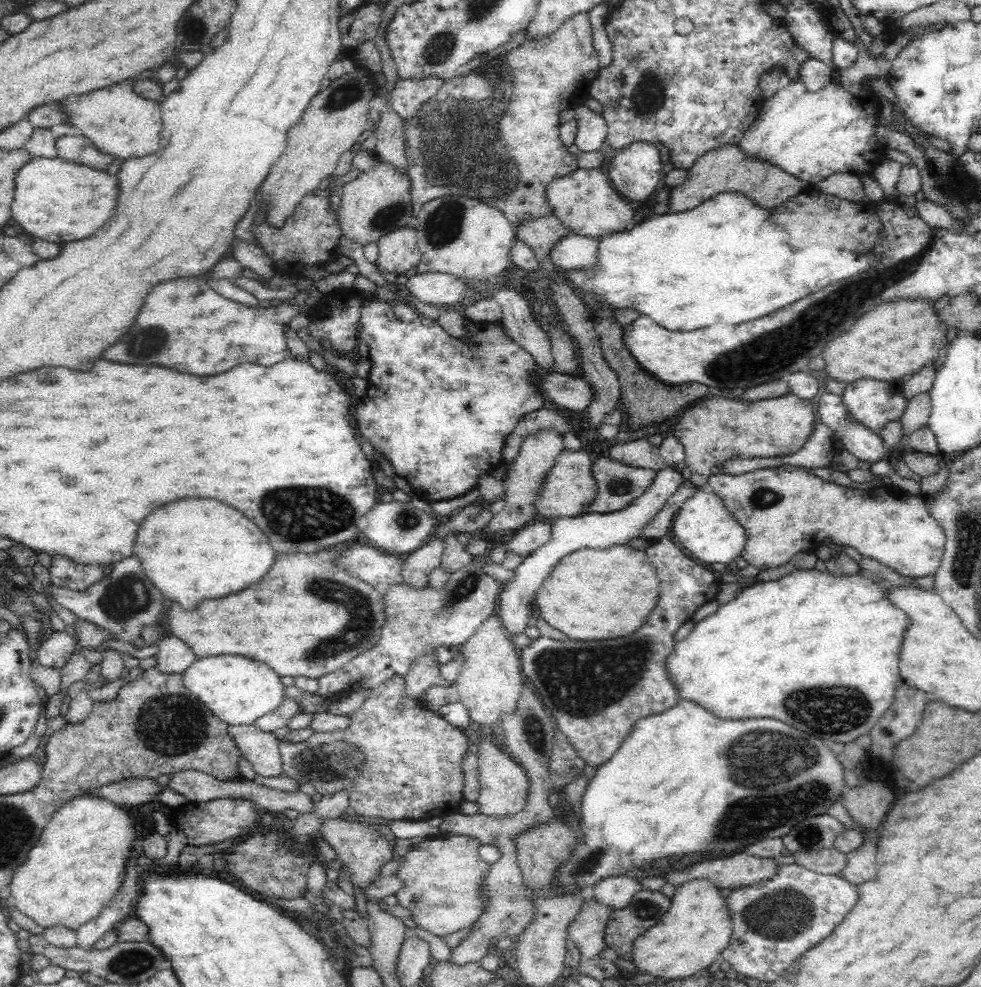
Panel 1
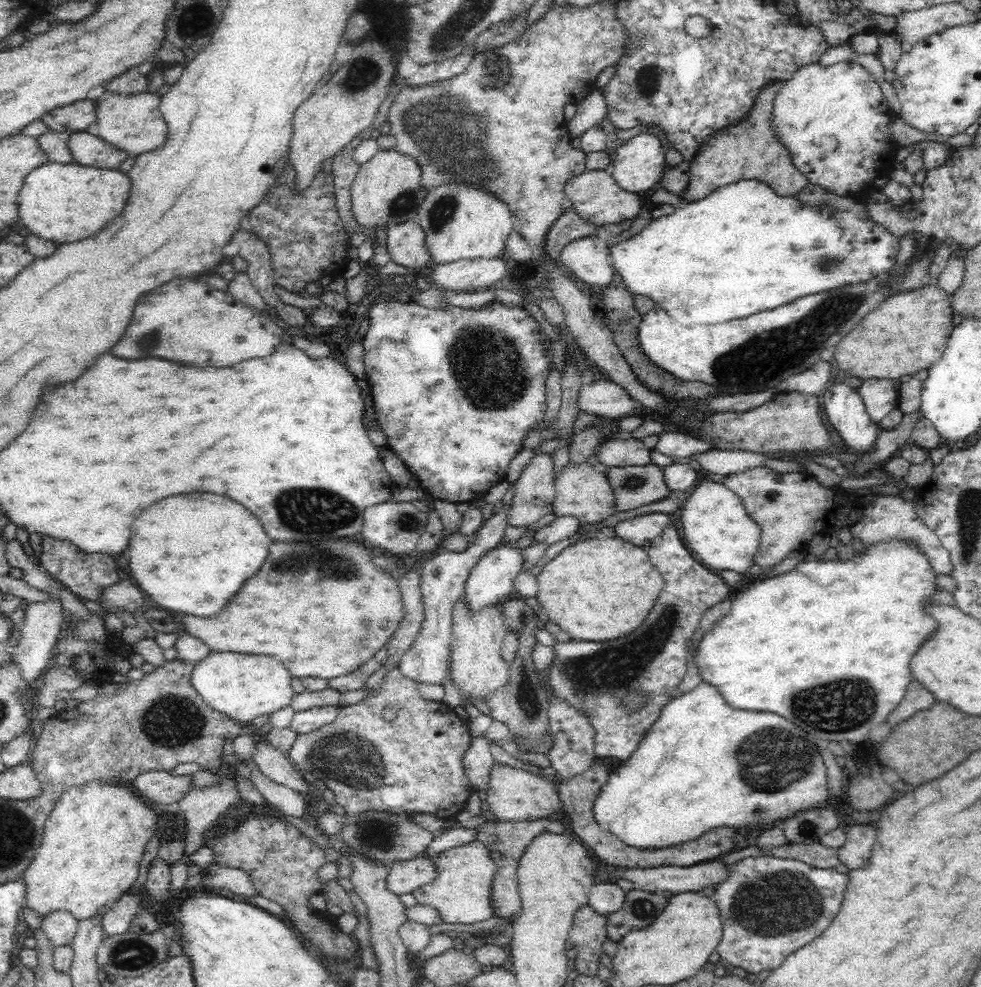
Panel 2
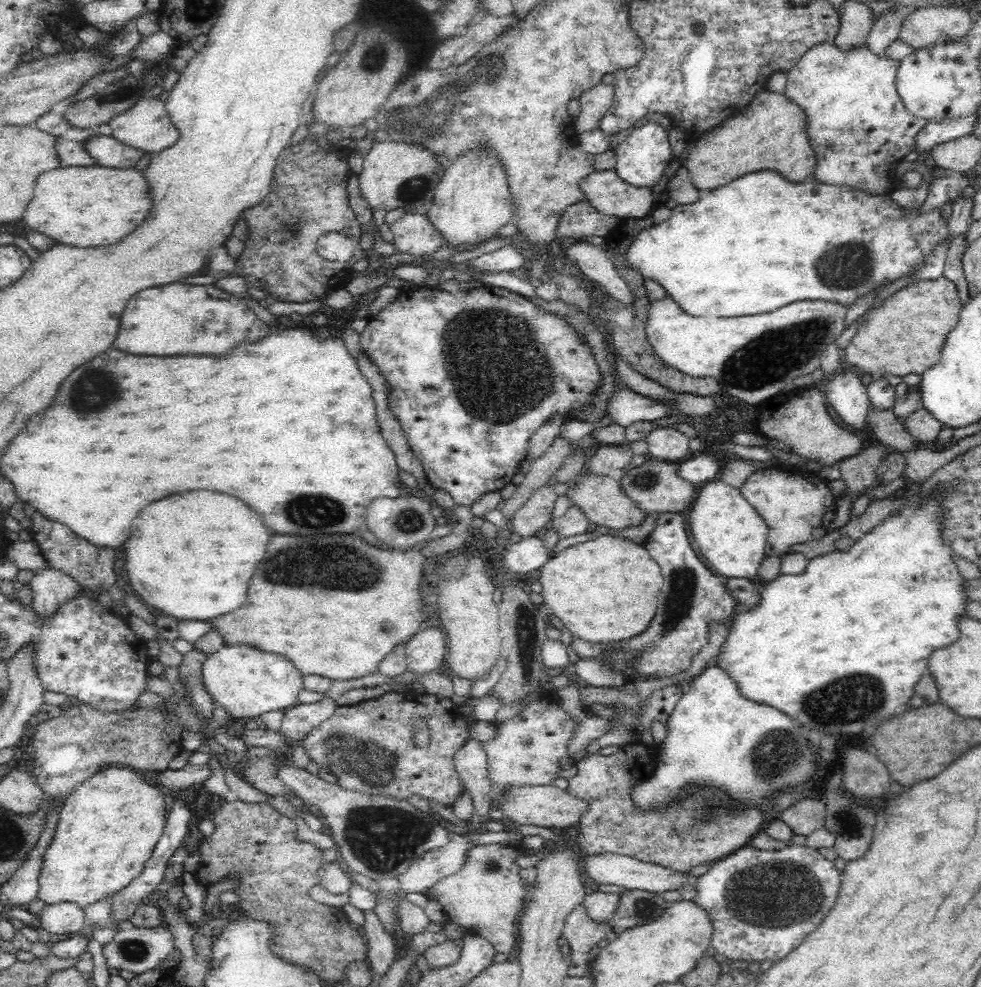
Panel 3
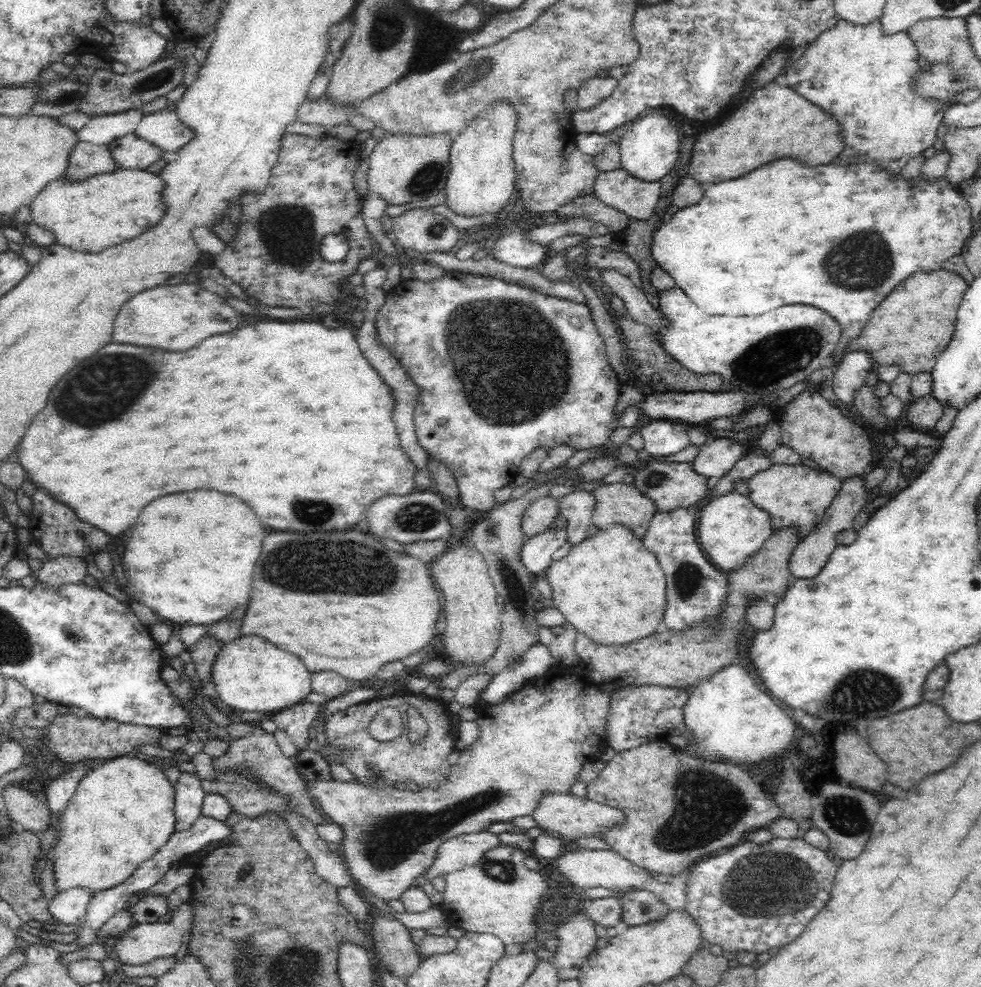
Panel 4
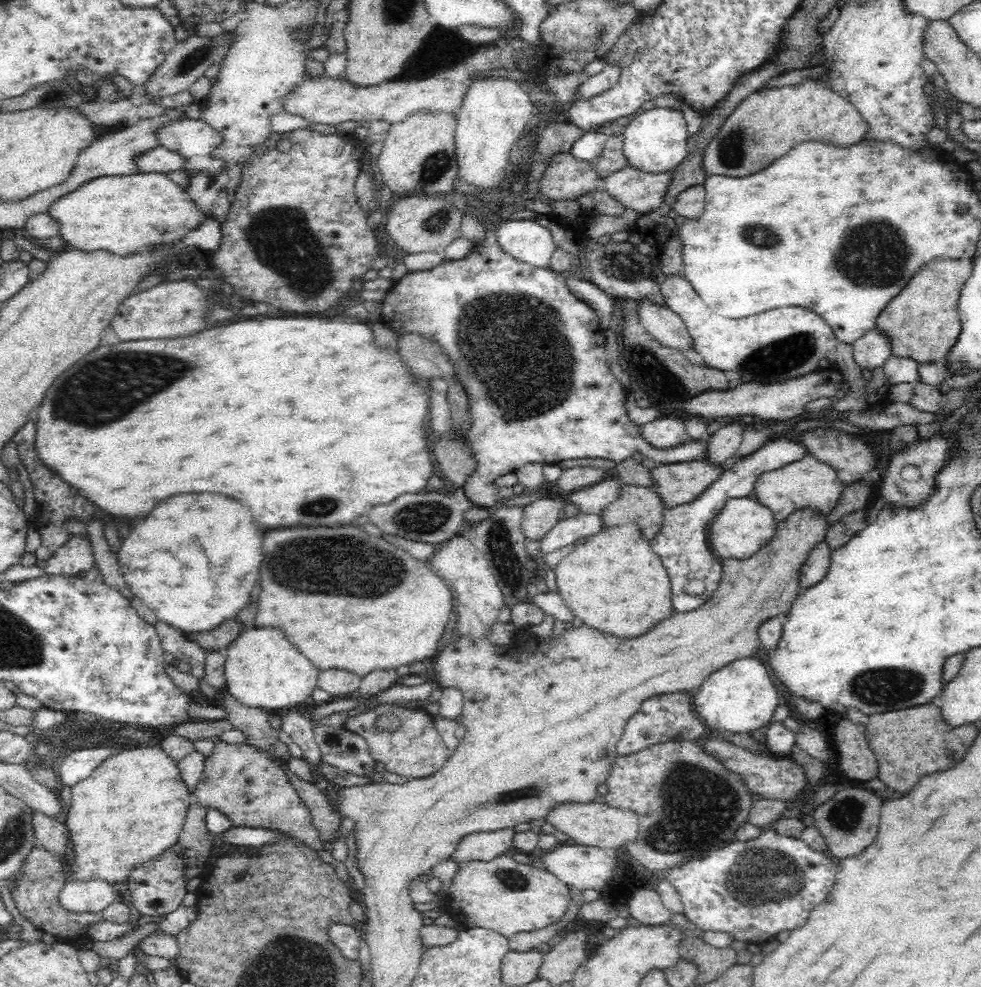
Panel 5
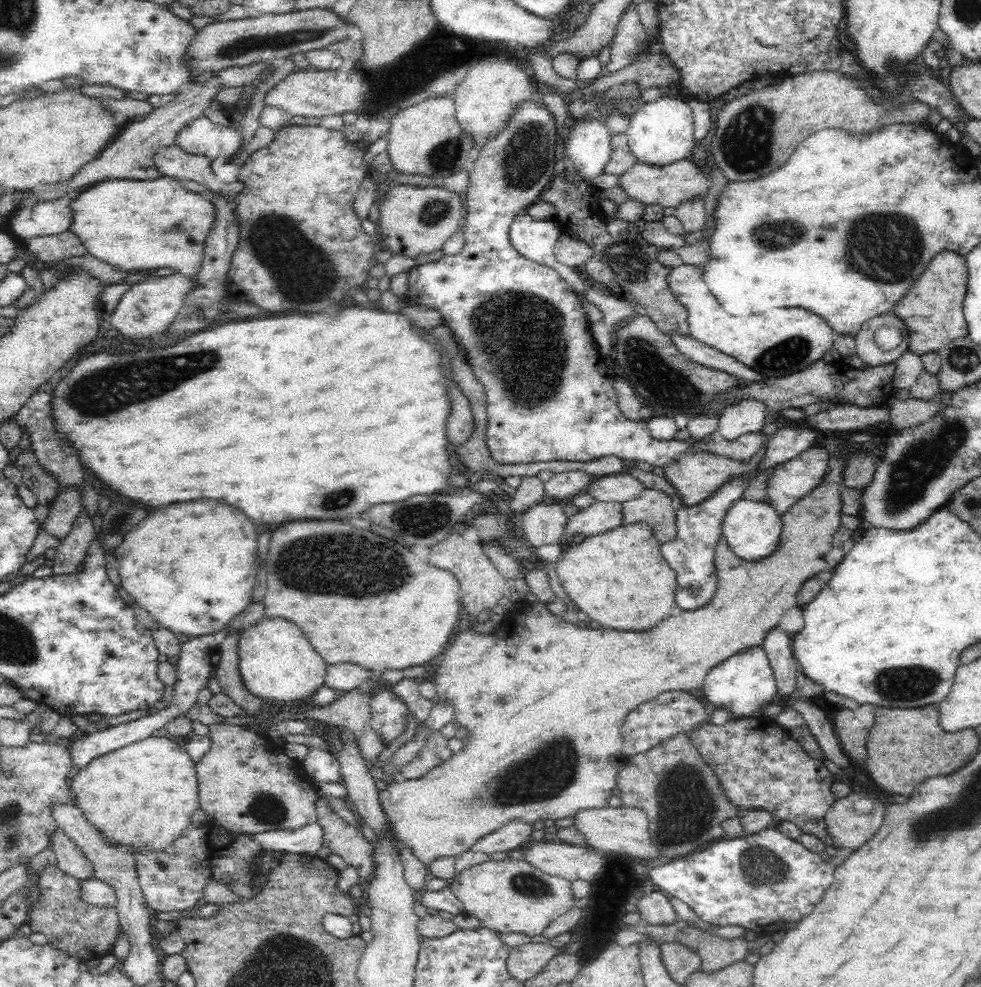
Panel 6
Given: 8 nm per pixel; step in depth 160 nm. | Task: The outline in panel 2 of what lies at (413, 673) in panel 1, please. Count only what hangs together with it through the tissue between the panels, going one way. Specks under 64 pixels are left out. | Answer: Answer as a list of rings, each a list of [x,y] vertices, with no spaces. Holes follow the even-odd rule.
[[[510,504],[493,515],[488,515],[485,523],[471,537],[471,545],[464,552],[456,553],[441,550],[438,556],[431,558],[422,568],[421,592],[425,608],[425,618],[417,638],[399,660],[398,668],[408,678],[422,684],[444,684],[450,677],[450,650],[453,626],[453,606],[463,597],[464,584],[471,569],[486,552],[502,545],[505,541],[506,514]]]

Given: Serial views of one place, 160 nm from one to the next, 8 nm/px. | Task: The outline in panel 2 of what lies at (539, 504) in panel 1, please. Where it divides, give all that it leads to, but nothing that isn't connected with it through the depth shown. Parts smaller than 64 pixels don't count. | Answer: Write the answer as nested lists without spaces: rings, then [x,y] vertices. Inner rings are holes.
[[[594,460],[574,464],[568,462],[554,478],[555,499],[552,500],[552,513],[558,517],[573,516],[580,523],[593,525],[615,512],[615,496],[611,492],[607,473],[599,468]]]

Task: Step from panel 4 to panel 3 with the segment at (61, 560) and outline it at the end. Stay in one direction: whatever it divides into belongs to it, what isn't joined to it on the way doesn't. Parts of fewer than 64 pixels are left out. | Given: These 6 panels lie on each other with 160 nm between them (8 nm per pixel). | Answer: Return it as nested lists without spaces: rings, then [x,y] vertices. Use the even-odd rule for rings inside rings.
[[[48,566],[46,570],[40,570],[34,574],[31,590],[33,593],[32,607],[41,616],[52,614],[59,604],[76,598],[76,595],[82,592],[80,584],[71,578],[70,574],[62,570],[53,570]]]

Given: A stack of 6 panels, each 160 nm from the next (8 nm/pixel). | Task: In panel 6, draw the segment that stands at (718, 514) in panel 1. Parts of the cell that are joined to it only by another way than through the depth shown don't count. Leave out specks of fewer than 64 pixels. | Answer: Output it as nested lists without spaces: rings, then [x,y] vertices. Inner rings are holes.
[[[740,498],[728,508],[721,529],[735,556],[748,563],[759,562],[777,552],[782,534],[782,519],[780,513],[768,502]]]

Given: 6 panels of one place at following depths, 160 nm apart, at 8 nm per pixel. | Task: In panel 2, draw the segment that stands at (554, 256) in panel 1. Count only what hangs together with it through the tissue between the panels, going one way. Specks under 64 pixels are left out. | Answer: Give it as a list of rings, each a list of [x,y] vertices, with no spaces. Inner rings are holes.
[[[590,234],[568,242],[560,252],[560,262],[570,268],[582,282],[606,288],[614,279],[608,248],[603,240]]]

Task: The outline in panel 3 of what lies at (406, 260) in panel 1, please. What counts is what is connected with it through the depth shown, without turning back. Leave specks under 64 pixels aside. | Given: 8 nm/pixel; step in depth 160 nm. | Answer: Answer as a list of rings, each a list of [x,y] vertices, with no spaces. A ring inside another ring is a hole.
[[[406,212],[390,226],[398,250],[414,257],[428,256],[442,247],[444,233],[426,215]]]

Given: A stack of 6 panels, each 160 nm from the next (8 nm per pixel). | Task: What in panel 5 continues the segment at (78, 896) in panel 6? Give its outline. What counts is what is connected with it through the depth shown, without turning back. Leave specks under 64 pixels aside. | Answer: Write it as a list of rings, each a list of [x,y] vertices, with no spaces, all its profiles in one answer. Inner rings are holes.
[[[37,845],[28,854],[24,866],[13,877],[12,899],[20,916],[26,918],[30,924],[34,924],[38,930],[52,934],[53,938],[62,938],[63,943],[68,946],[78,946],[78,951],[86,950],[84,944],[90,942],[90,928],[104,922],[104,918],[101,912],[74,912],[62,907],[60,892],[68,879],[68,872],[64,870],[64,861]]]

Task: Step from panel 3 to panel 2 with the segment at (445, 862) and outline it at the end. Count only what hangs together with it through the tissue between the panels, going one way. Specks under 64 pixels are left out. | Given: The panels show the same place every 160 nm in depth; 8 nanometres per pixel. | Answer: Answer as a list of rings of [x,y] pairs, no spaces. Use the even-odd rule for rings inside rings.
[[[432,858],[394,860],[390,864],[386,878],[387,889],[400,896],[411,892],[426,882],[432,882],[436,878],[436,867],[432,865]]]

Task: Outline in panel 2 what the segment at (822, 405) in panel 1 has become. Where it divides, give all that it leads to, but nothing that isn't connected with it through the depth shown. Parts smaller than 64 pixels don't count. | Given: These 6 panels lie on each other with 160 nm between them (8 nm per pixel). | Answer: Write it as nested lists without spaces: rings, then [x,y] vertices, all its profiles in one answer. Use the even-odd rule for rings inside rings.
[[[844,383],[834,384],[825,392],[823,402],[822,410],[842,442],[857,453],[869,453],[876,444],[880,428],[866,412],[855,388]]]

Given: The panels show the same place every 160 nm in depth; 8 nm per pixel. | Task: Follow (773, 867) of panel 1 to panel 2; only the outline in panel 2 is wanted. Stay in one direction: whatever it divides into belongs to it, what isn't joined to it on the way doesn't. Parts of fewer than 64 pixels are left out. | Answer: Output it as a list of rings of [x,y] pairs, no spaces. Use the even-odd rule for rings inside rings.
[[[706,861],[691,867],[663,866],[658,868],[621,867],[619,878],[633,882],[635,888],[646,892],[669,890],[673,895],[702,891],[729,876],[729,866],[722,862]]]

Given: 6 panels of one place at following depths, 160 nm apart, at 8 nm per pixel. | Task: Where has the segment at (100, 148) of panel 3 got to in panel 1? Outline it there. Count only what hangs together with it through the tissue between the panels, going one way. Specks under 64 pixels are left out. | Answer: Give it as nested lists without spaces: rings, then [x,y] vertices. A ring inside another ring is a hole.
[[[62,136],[55,141],[56,157],[63,161],[106,171],[114,157],[100,153],[96,146],[84,136]]]

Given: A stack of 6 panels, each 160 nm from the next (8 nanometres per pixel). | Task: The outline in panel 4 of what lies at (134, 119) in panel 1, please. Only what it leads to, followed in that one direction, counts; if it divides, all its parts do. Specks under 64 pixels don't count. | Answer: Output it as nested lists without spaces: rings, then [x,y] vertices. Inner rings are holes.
[[[166,109],[143,116],[135,134],[164,152],[178,153],[197,138],[196,131]]]

